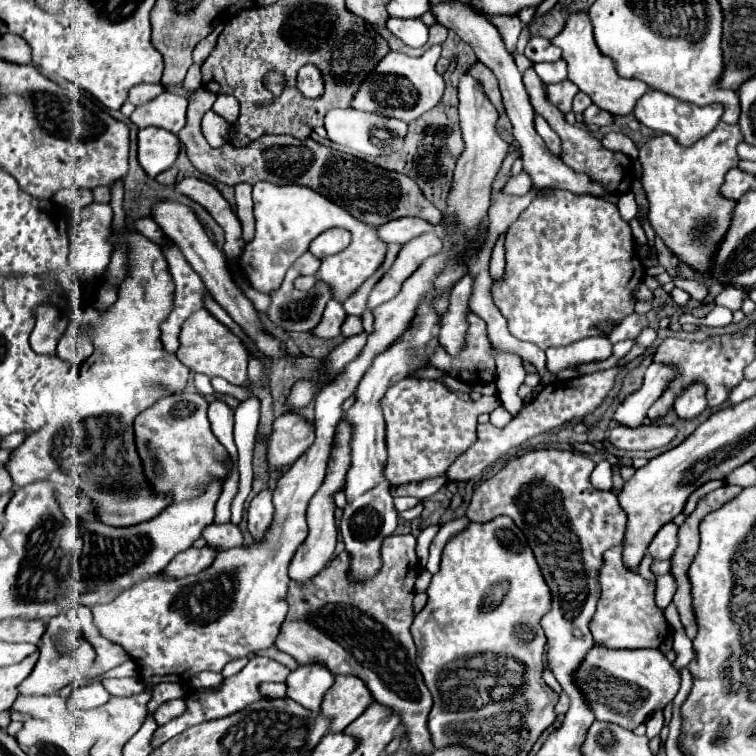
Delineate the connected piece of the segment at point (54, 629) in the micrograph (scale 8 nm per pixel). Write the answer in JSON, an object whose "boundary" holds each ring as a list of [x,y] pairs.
{"boundary":[[[66,614],[50,618],[40,640],[40,658],[30,676],[20,684],[20,694],[54,694],[72,682],[80,682],[84,672],[92,666],[94,656],[96,652],[92,644],[82,636],[82,626],[76,620]]]}

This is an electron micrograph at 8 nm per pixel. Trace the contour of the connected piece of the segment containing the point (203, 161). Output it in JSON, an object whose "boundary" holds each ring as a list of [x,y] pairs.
{"boundary":[[[206,88],[196,90],[192,102],[188,104],[188,122],[178,134],[182,140],[190,162],[206,176],[210,176],[216,182],[224,182],[228,186],[234,186],[238,182],[250,182],[256,184],[260,180],[272,182],[272,184],[304,184],[314,188],[316,192],[328,196],[330,200],[338,202],[342,208],[346,208],[352,216],[364,220],[366,224],[386,224],[394,218],[402,216],[416,216],[424,218],[432,224],[438,224],[442,220],[442,212],[426,200],[418,184],[398,172],[382,170],[374,164],[368,164],[360,158],[332,152],[330,148],[314,142],[312,138],[298,140],[294,136],[262,136],[256,142],[252,142],[246,148],[234,148],[232,144],[224,144],[220,148],[212,148],[201,131],[202,116],[206,110],[214,110],[224,120],[234,120],[240,114],[240,104],[234,100],[234,96],[222,96],[208,92]]]}

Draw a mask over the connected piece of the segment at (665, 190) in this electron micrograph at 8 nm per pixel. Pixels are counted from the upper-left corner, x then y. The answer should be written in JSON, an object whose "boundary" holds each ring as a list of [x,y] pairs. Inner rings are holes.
{"boundary":[[[718,122],[708,136],[700,138],[690,148],[678,146],[668,134],[656,136],[640,148],[638,160],[642,164],[642,184],[650,202],[648,218],[654,232],[682,262],[706,278],[710,276],[712,254],[730,226],[732,202],[720,198],[718,188],[722,186],[726,172],[738,166],[740,158],[736,146],[740,142],[742,134],[738,126]]]}

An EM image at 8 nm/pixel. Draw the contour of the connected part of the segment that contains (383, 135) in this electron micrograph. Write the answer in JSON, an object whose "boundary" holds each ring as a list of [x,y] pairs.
{"boundary":[[[344,108],[344,110],[330,110],[326,114],[324,120],[328,138],[336,144],[354,148],[358,152],[370,154],[370,156],[382,156],[382,154],[390,154],[390,152],[398,152],[404,146],[404,138],[408,132],[408,124],[402,120],[394,120],[394,118],[384,118],[372,112],[360,112],[354,108]]]}

